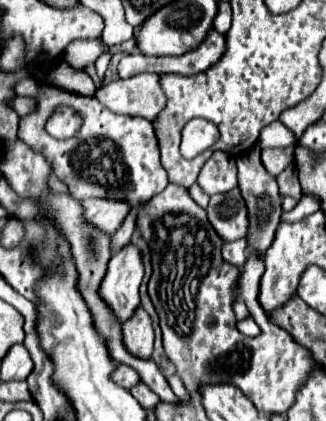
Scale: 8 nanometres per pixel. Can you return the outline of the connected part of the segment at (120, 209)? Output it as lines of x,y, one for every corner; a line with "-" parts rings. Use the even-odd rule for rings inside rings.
88,199
82,205
86,211
86,219
110,235
122,225
124,217
130,211
130,207
126,207
126,203
118,203
112,199

